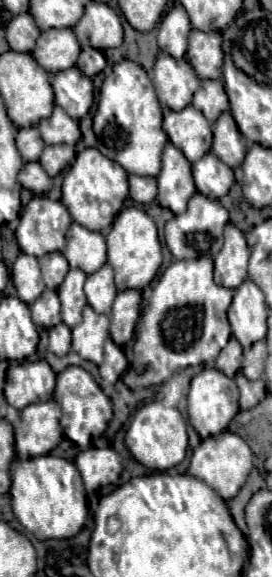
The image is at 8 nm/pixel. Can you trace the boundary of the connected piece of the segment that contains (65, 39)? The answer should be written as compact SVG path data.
M49 29L37 39L33 57L45 71L59 73L75 65L79 51L79 41L73 29Z

